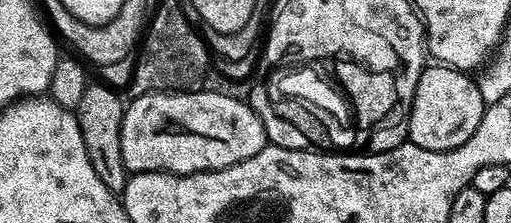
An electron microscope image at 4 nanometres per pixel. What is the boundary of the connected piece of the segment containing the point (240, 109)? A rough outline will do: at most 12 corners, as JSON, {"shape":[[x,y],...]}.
{"shape":[[206,89],[126,106],[126,172],[221,171],[266,145],[248,102]]}

